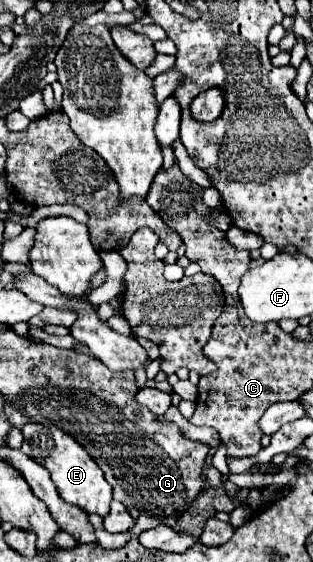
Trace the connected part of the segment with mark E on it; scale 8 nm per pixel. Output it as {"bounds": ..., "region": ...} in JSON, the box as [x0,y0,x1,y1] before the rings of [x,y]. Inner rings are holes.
{"bounds":[21,424,111,518],"region":[[[27,424],[23,428],[23,446],[21,452],[25,452],[29,458],[45,466],[51,474],[51,480],[55,482],[61,498],[69,504],[79,506],[87,514],[99,514],[105,518],[109,514],[111,504],[111,486],[107,484],[101,468],[93,462],[93,458],[77,444],[71,436],[61,432],[57,426],[43,426],[43,424]]]}

